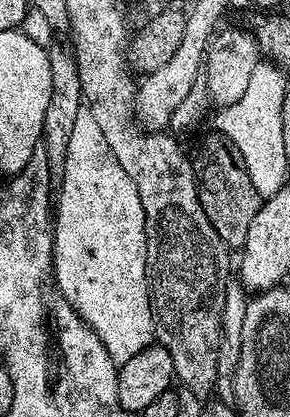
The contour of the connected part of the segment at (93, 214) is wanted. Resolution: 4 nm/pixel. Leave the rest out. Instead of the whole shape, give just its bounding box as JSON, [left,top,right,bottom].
[52,107,155,365]

